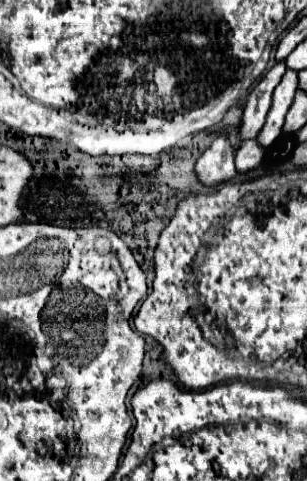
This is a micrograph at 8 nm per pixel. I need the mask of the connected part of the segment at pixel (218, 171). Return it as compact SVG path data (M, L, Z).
M219 136L211 148L201 154L195 164L195 176L207 188L215 188L235 176L235 150L225 136Z

